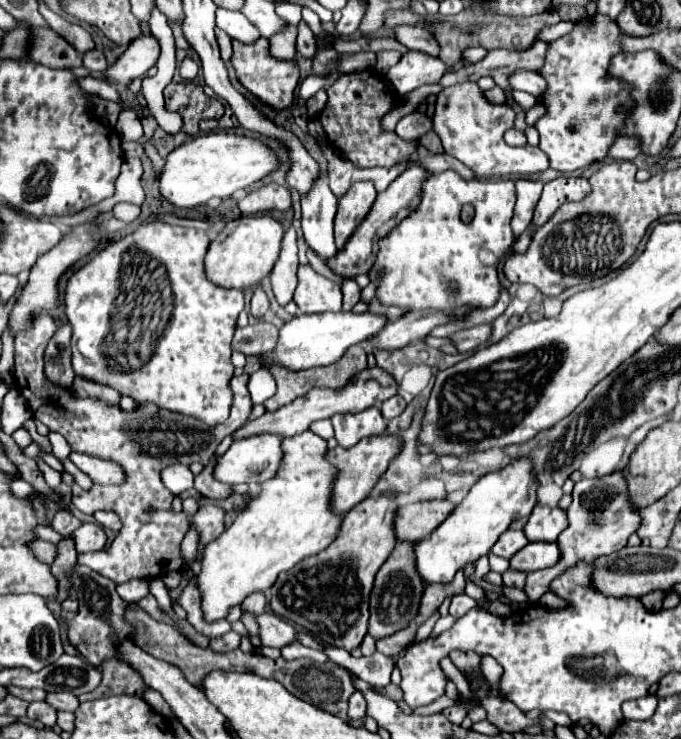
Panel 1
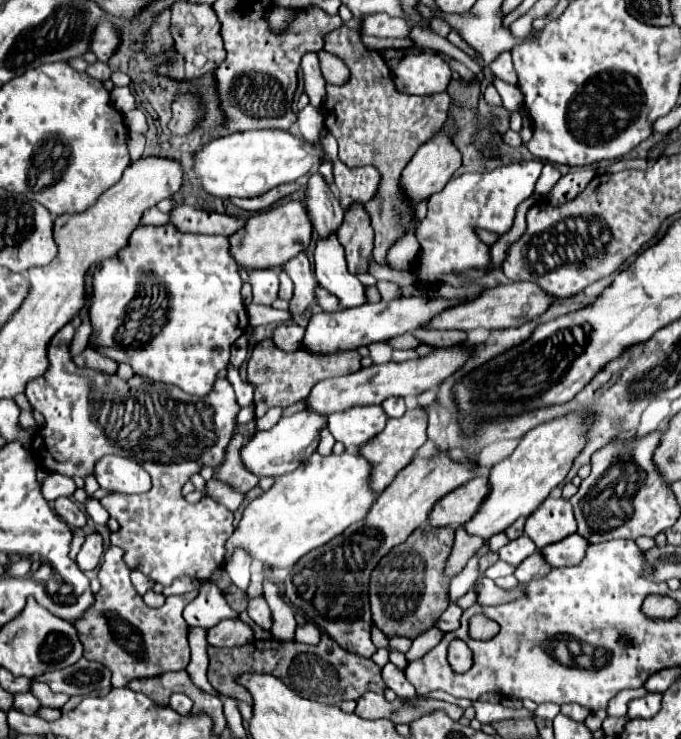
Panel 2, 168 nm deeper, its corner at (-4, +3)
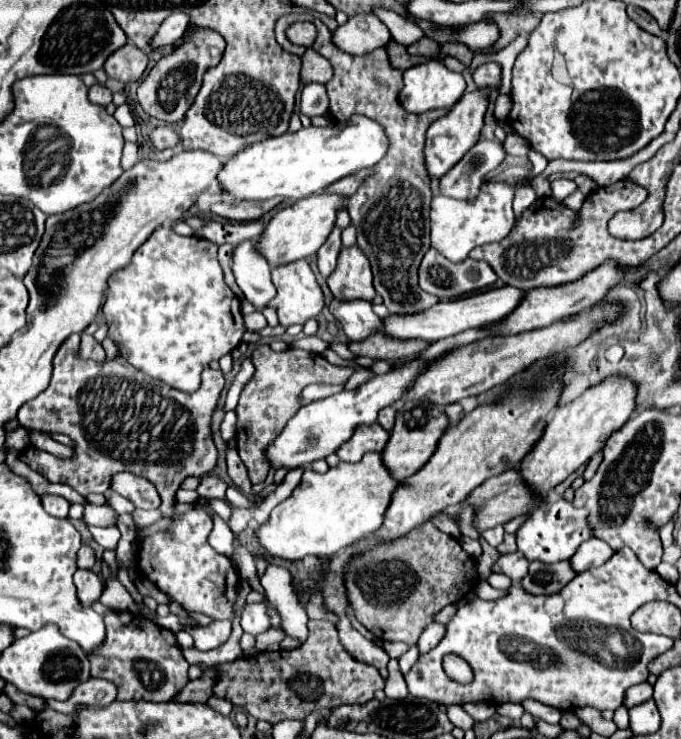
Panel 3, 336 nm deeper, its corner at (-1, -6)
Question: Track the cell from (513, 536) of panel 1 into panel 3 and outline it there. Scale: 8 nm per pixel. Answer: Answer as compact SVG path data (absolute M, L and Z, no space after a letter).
M509 553L509 555L501 555L495 565L491 567L493 573L505 573L507 577L511 577L513 585L519 585L521 579L527 575L527 567L529 561L523 557L523 553Z

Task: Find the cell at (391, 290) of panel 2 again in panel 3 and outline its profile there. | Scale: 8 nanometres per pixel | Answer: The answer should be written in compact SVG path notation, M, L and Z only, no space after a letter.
M297 11L279 17L275 25L277 43L295 55L303 55L305 47L289 43L285 37L285 29L295 21L311 21L317 27L317 39L313 49L323 55L333 65L333 79L325 85L327 95L331 99L331 117L337 123L347 121L347 117L361 113L375 121L381 121L387 137L389 151L387 157L375 165L375 175L369 177L353 197L349 197L347 211L357 229L357 245L367 255L373 269L373 285L375 291L383 297L385 307L391 315L411 315L431 309L439 303L439 297L419 289L417 271L423 255L431 247L429 237L429 203L431 203L431 177L427 173L427 165L423 161L423 145L425 131L429 125L445 115L445 109L433 109L423 115L413 115L401 109L397 101L397 93L403 87L403 73L389 63L387 47L379 47L365 55L349 55L339 51L331 43L331 31L317 17Z

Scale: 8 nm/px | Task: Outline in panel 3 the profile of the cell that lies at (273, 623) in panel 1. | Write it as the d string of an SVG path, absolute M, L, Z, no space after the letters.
M247 603L241 613L241 627L249 635L259 635L269 629L267 625L267 607L265 603Z

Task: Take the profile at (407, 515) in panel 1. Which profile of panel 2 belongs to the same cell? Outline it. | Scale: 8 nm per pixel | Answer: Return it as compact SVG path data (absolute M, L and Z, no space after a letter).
M472 478L466 484L454 488L454 492L442 496L438 504L430 510L428 522L430 526L452 526L458 528L466 524L474 512L480 508L482 498L488 494L486 478Z

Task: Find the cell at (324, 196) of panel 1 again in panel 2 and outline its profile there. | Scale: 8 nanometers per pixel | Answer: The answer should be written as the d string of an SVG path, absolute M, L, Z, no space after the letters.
M330 232L330 238L318 238L314 250L314 274L330 294L338 296L342 308L354 308L366 302L364 286L346 268L344 248L338 244L336 232Z

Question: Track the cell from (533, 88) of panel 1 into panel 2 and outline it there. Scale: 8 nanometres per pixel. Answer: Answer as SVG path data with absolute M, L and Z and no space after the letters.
M502 52L492 64L490 64L490 68L494 70L494 74L500 78L500 80L504 80L504 82L508 82L508 84L518 84L518 74L514 72L514 64L512 64L512 56L510 56L510 52Z

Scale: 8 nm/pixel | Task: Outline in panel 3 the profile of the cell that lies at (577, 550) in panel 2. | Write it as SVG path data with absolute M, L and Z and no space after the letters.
M597 537L585 541L579 551L571 557L571 565L577 573L587 571L591 567L601 567L611 559L611 553L615 553L605 541L599 541Z

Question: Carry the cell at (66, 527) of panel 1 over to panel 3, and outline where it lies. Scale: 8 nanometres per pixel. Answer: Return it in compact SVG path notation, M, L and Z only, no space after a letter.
M41 495L41 503L45 507L45 511L53 517L67 517L71 503L59 495Z

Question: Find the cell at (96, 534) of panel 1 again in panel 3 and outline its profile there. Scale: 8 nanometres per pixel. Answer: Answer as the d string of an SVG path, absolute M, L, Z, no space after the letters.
M77 569L77 573L75 573L75 587L77 587L79 601L85 607L91 607L95 601L99 601L101 593L105 589L105 585L97 577L97 573L87 571L87 569Z

